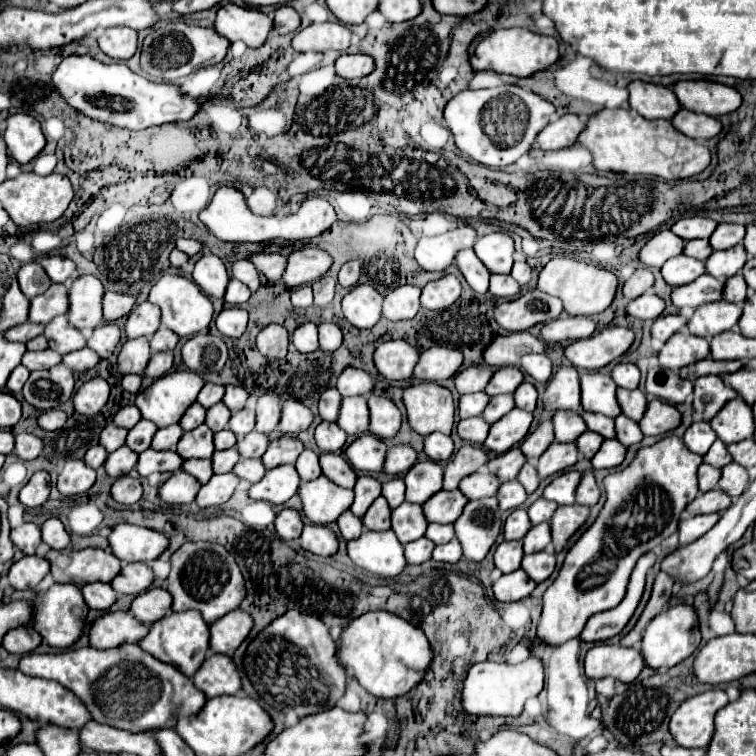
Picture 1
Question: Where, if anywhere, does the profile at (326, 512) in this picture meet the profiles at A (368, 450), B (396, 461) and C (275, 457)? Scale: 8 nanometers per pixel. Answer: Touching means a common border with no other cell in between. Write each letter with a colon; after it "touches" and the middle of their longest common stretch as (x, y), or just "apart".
A: apart
B: apart
C: apart

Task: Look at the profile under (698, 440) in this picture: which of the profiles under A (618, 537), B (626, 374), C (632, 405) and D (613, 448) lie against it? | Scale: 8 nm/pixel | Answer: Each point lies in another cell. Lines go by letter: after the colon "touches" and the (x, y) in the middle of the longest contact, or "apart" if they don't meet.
A: touches (689, 448)
B: apart
C: apart
D: apart

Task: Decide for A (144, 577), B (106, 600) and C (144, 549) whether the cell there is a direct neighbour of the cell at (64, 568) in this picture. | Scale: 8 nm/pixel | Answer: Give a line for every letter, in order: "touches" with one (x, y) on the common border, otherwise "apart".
A: touches (116, 574)
B: touches (96, 581)
C: touches (115, 555)

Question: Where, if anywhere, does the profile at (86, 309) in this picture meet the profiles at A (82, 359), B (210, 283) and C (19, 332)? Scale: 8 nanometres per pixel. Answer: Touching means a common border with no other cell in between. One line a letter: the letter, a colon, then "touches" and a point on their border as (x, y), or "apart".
A: apart
B: apart
C: apart

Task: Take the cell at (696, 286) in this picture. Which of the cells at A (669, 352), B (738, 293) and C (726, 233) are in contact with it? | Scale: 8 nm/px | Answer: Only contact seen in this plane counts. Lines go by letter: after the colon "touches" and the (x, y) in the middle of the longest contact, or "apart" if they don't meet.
A: apart
B: touches (721, 289)
C: apart

